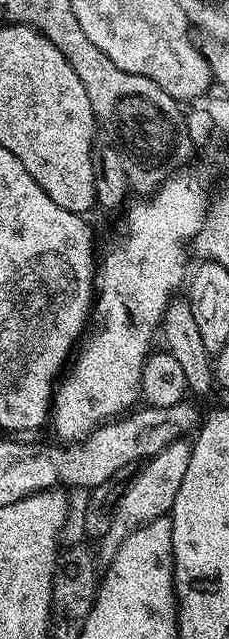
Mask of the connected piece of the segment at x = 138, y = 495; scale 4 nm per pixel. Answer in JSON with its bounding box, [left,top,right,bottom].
[95,439,191,567]

